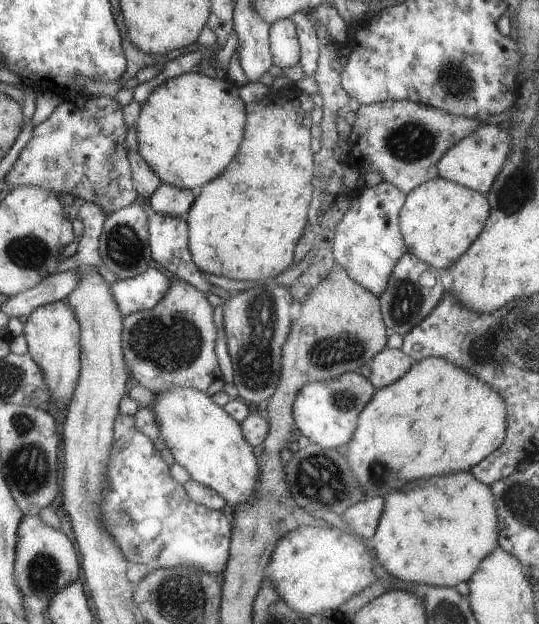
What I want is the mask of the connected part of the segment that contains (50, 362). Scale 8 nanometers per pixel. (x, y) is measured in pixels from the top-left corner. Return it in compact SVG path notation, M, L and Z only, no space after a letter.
M64 300L40 305L26 316L21 334L26 340L27 353L42 371L51 392L49 403L54 402L62 410L67 406L79 376L79 324L72 307Z

